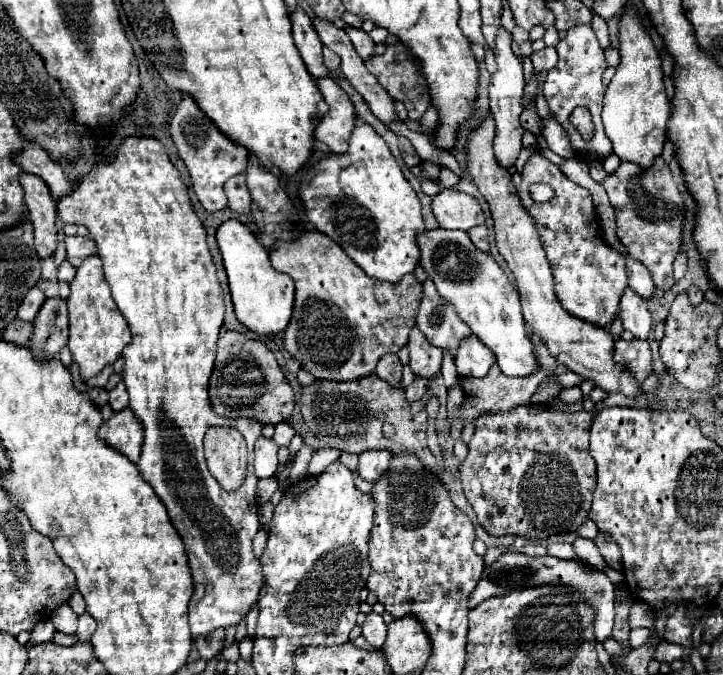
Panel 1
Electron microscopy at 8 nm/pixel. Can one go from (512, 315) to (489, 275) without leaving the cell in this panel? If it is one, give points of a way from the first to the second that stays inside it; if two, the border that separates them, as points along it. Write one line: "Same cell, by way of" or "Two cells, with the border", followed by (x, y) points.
Same cell, by way of (512, 313), (490, 288)

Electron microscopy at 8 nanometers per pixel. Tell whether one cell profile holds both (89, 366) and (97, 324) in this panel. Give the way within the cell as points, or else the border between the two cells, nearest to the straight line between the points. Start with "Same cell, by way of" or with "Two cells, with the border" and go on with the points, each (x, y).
Same cell, by way of (84, 345)

